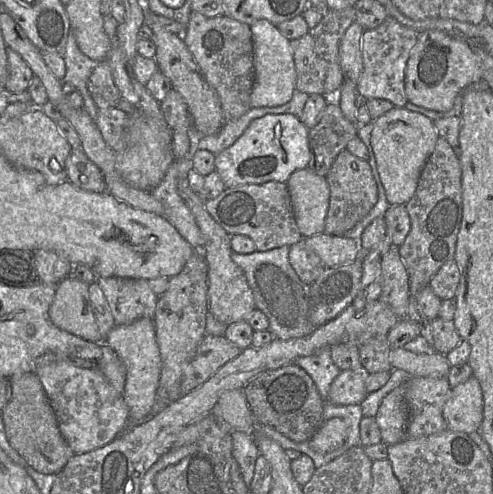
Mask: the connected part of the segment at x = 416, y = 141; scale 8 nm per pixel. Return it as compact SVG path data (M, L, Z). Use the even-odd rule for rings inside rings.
M393 107L372 123L371 146L387 200L391 206L406 205L413 197L420 174L441 136L430 118L403 107Z

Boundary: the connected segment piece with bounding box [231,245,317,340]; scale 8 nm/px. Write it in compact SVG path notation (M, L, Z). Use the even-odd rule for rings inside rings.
M289 245L274 248L267 251L254 251L250 254L238 254L233 252L232 260L244 271L248 285L252 291L256 310L260 310L268 319L268 330L274 338L290 340L311 335L315 328L308 319L309 310L309 286L302 282L289 263Z

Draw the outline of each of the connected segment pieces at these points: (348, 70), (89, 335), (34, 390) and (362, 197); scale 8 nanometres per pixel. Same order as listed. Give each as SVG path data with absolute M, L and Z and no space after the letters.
M353 21L340 41L339 62L344 82L356 84L362 72L361 39L363 32L363 27Z
M71 276L64 278L56 287L49 317L56 327L68 333L93 343L105 342L95 319L88 286Z
M19 373L10 379L11 398L2 410L2 420L11 446L29 466L42 474L57 474L75 454L60 432L56 415L35 373Z
M348 150L339 153L325 178L329 186L330 199L324 233L344 236L362 221L377 203L377 183L370 164Z

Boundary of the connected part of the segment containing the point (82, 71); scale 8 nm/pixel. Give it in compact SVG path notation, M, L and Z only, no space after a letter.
M70 32L63 54L66 73L62 83L70 83L75 86L83 97L83 109L89 114L92 120L96 120L98 108L89 92L88 80L95 69L101 62L92 60L84 55L79 49L77 42Z

